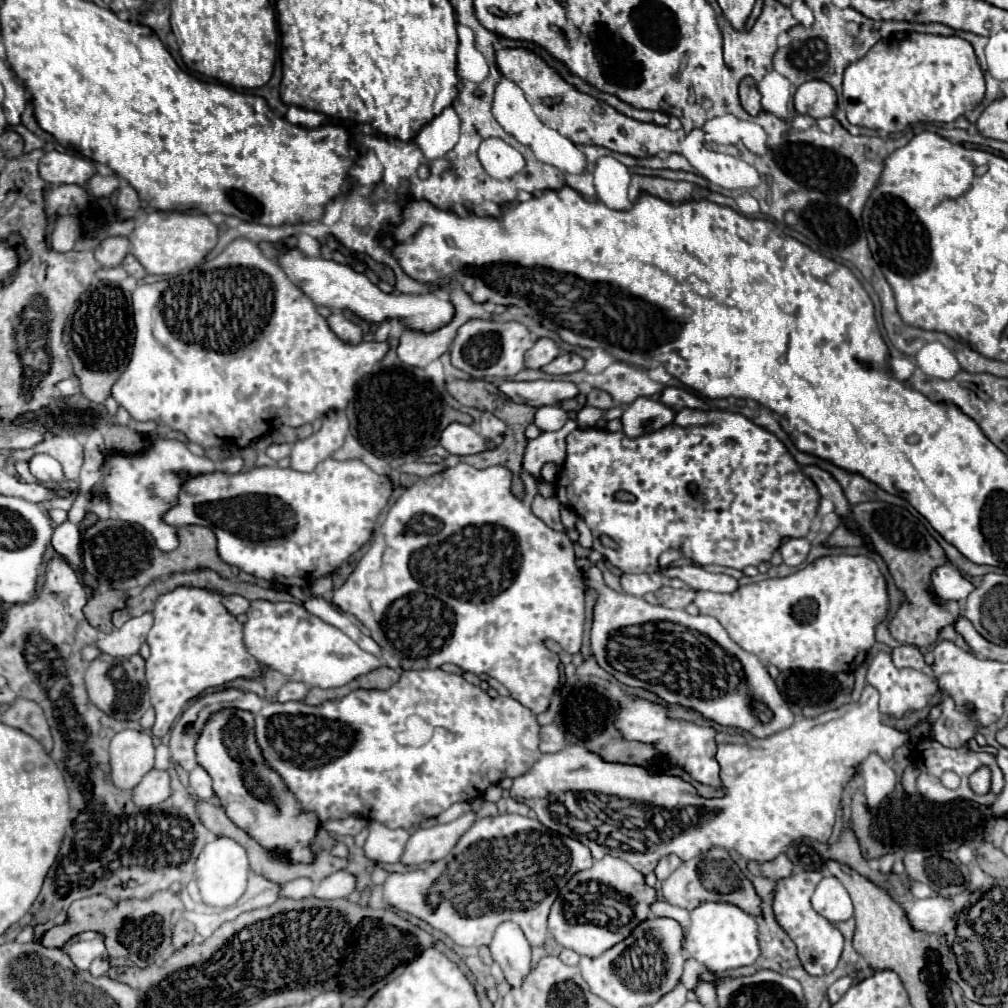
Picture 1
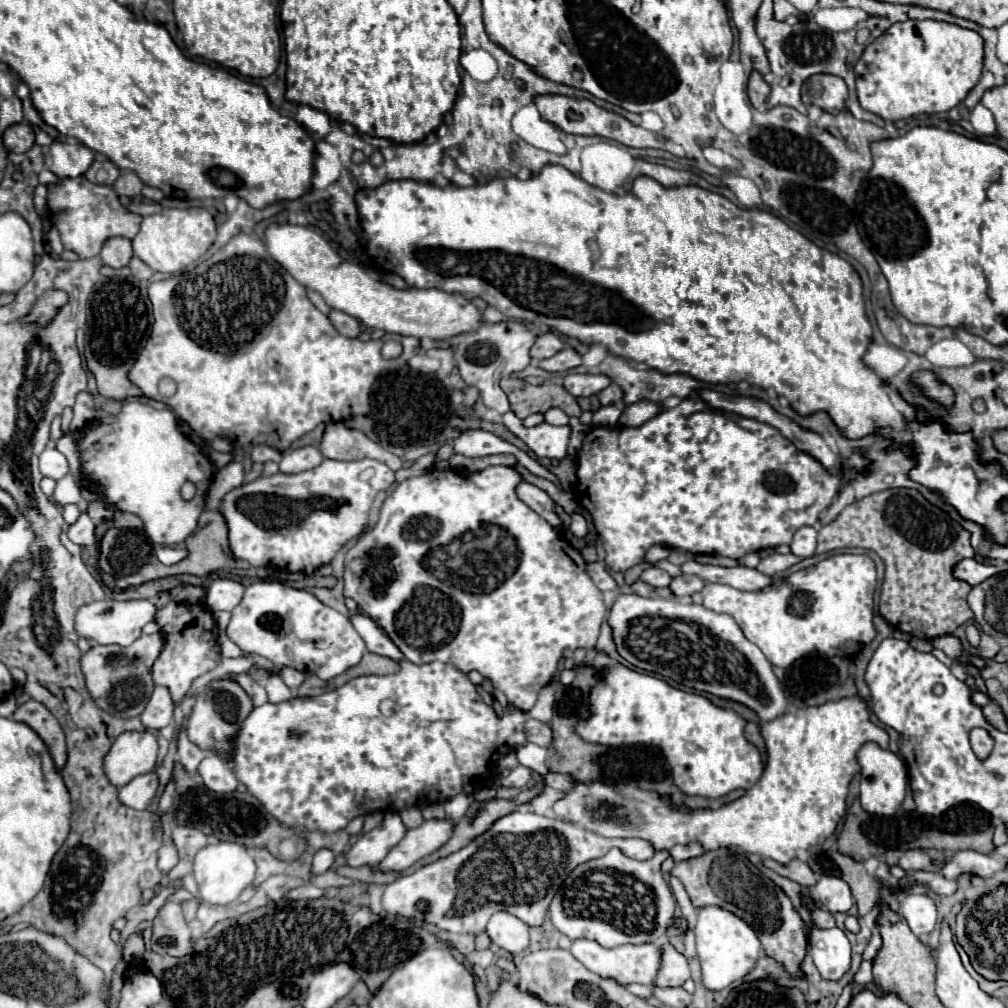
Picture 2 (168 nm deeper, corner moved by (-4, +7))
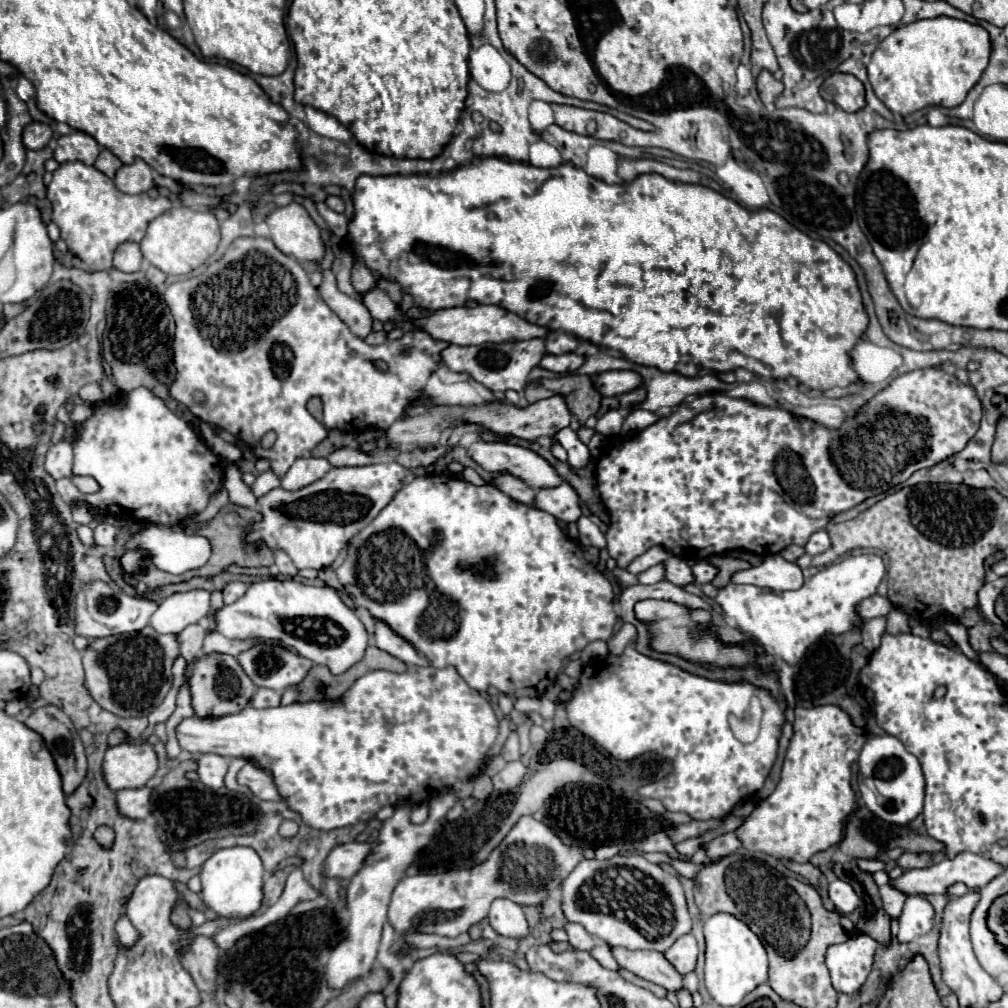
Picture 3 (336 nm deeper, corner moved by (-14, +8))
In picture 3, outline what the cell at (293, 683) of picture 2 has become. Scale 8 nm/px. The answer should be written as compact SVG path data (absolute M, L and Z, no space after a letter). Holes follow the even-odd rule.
M270 644L252 646L238 656L238 662L256 686L266 686L276 692L300 684L312 668L310 660L288 652L282 646L272 646L270 650Z

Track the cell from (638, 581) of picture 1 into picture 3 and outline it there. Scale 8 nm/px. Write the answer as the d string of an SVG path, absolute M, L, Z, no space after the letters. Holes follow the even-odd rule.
M672 556L664 564L666 564L666 576L664 578L668 582L672 582L676 586L686 586L686 584L692 584L694 582L692 580L692 570L686 564L686 560L682 560L678 556Z

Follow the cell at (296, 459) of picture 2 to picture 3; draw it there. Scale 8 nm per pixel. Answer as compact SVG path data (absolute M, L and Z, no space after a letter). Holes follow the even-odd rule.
M298 458L292 468L282 476L282 486L286 490L296 490L296 488L304 488L312 482L316 482L318 478L322 478L328 470L332 468L332 464L326 458Z

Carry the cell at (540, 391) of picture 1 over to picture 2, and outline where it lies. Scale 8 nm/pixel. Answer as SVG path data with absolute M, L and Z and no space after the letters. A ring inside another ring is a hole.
M570 373L566 375L564 379L564 387L568 393L572 393L574 397L590 397L590 395L598 395L602 389L606 389L610 385L610 377L606 375L592 375L592 373L586 373L586 375L576 375L576 373Z

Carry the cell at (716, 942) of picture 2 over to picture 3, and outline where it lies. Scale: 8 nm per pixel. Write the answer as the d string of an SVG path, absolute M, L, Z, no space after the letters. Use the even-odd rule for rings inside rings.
M714 914L704 922L706 968L704 984L720 1006L738 1004L750 990L768 980L768 956L760 938L732 914Z

